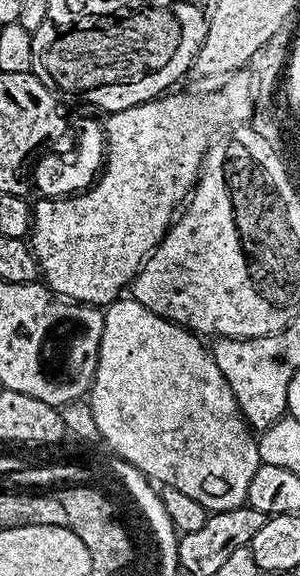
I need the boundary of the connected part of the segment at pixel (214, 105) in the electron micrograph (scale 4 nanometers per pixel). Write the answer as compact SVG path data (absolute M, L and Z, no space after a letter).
M236 72L223 84L212 94L168 92L152 102L142 102L133 108L106 115L106 155L98 177L86 190L70 197L40 197L31 211L29 245L35 253L35 263L39 265L39 273L47 289L69 302L106 308L130 287L139 267L171 229L177 211L195 189L203 157L213 135L228 124L246 123L250 119L247 117L257 110L251 79L246 73Z

